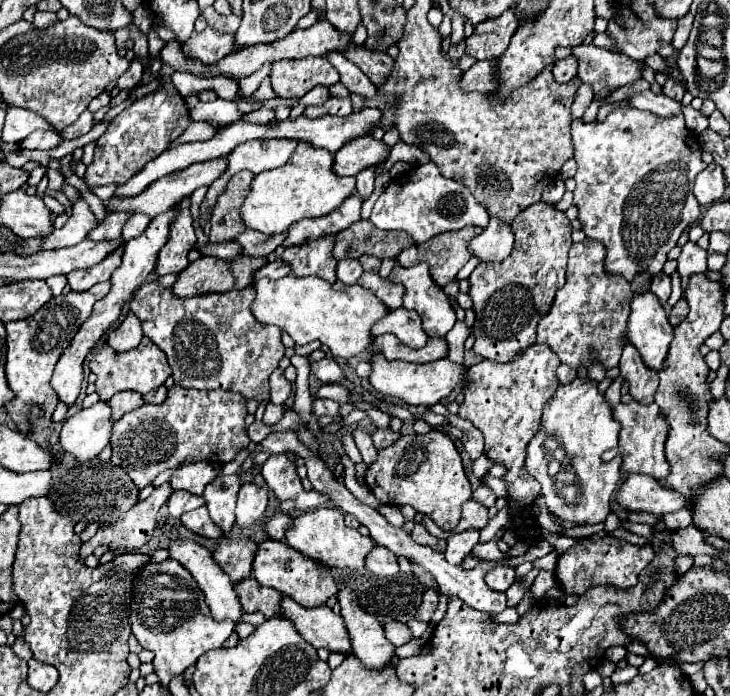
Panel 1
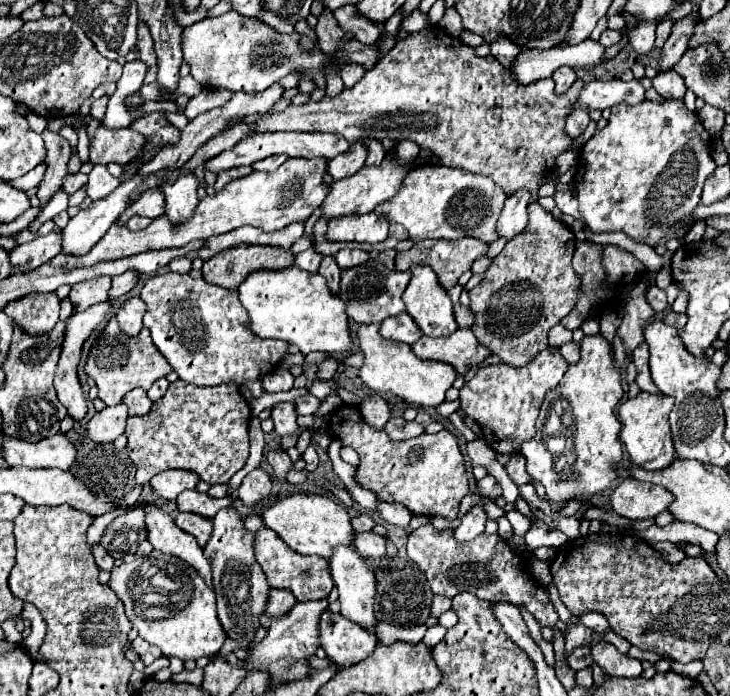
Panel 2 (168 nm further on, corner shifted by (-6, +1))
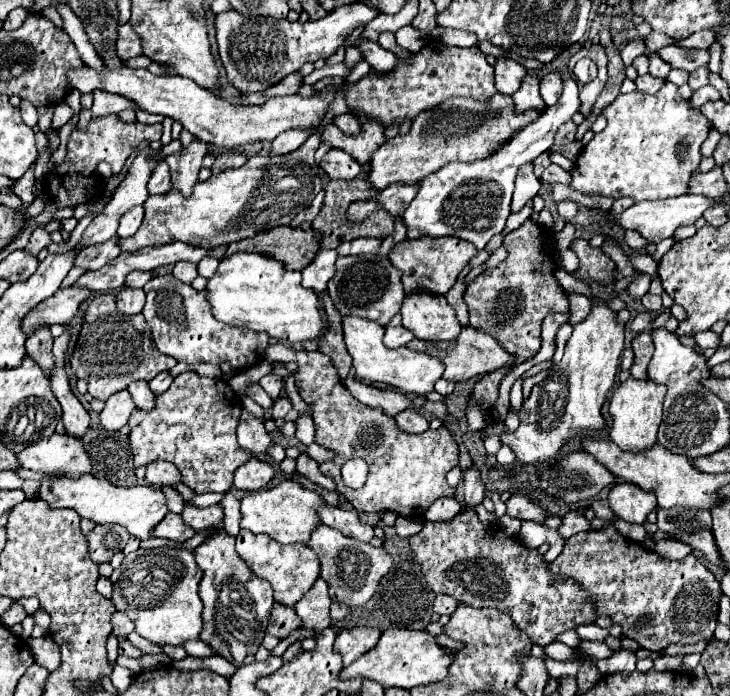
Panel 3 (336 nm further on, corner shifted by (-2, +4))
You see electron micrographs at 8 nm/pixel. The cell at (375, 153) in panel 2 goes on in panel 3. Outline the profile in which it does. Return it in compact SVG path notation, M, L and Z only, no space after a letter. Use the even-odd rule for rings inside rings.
M348 112L340 114L340 116L334 116L332 124L336 124L342 132L348 132L348 134L358 134L360 132L360 122Z

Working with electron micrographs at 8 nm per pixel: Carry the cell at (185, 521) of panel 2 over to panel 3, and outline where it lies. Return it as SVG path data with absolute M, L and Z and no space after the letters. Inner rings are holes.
M168 512L164 516L164 520L160 524L156 524L156 528L152 530L154 538L168 538L168 540L174 540L174 542L186 542L194 534L196 532L182 522L182 516L178 516L174 512Z

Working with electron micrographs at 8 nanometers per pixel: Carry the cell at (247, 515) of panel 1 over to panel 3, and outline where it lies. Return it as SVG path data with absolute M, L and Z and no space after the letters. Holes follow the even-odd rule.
M250 458L234 472L234 486L244 492L256 492L270 484L274 476L274 468L258 458Z

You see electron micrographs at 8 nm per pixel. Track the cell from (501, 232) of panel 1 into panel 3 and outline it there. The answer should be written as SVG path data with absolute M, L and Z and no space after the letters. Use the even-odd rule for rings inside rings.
M528 162L528 164L520 166L518 176L516 176L516 190L514 190L514 198L512 198L512 212L522 210L522 206L538 194L538 190L540 190L540 180L534 176L532 164Z

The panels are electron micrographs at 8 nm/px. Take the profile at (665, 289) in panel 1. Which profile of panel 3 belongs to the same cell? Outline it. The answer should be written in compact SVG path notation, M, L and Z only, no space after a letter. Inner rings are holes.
M644 294L642 296L642 304L648 312L658 312L662 310L662 298L660 296L654 296L654 294Z

